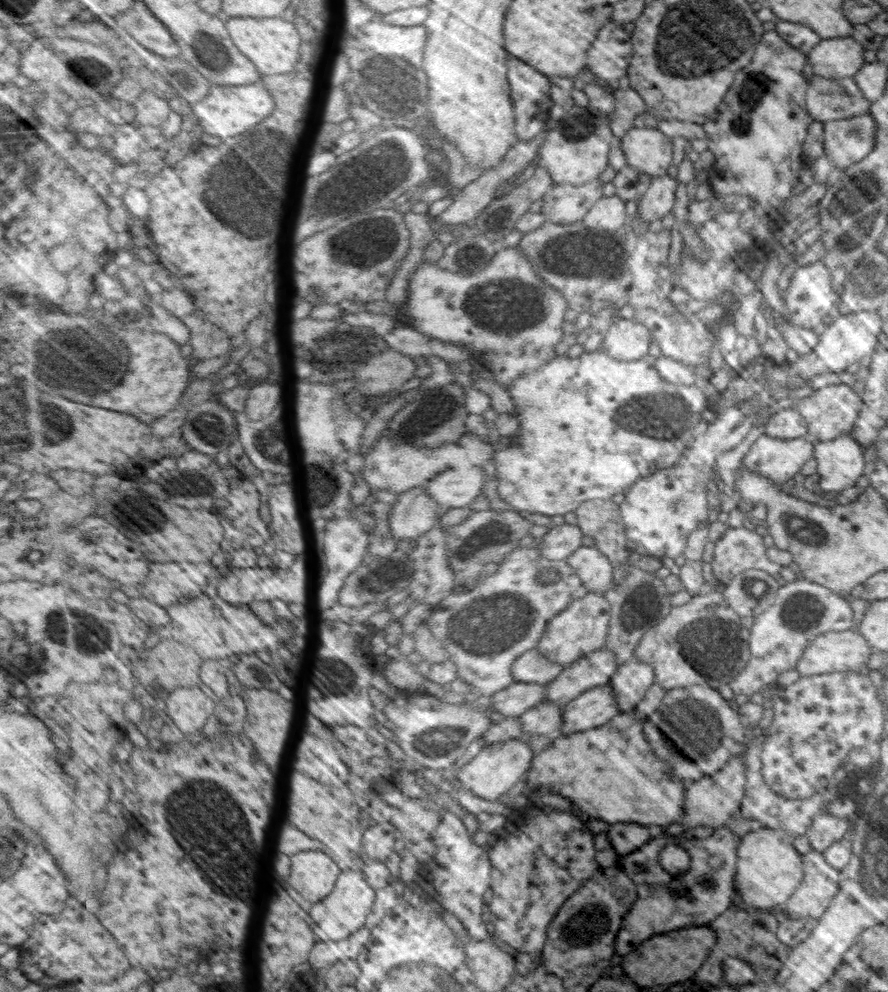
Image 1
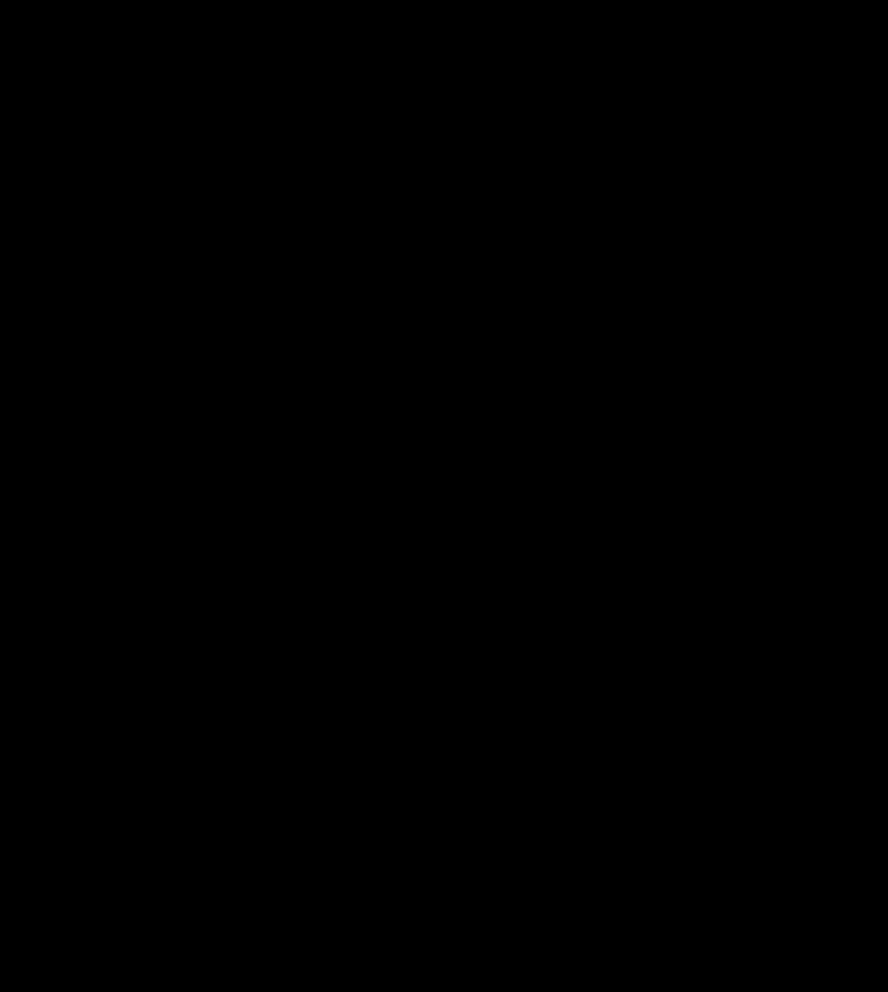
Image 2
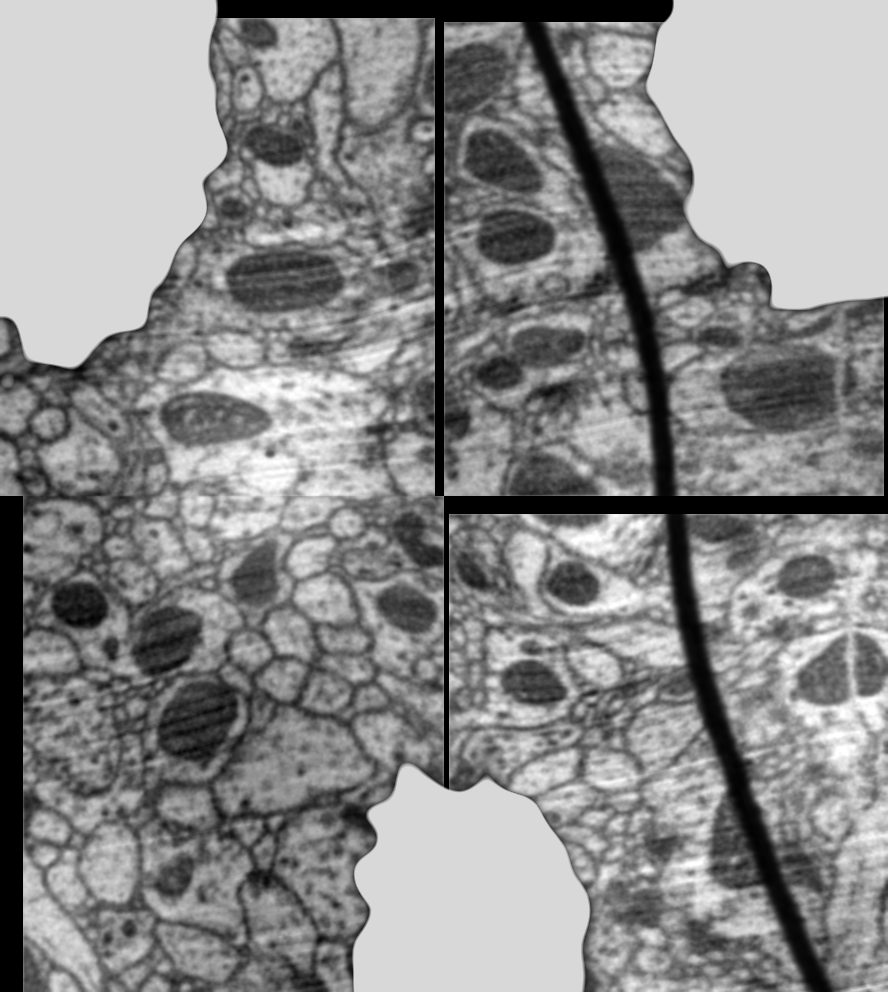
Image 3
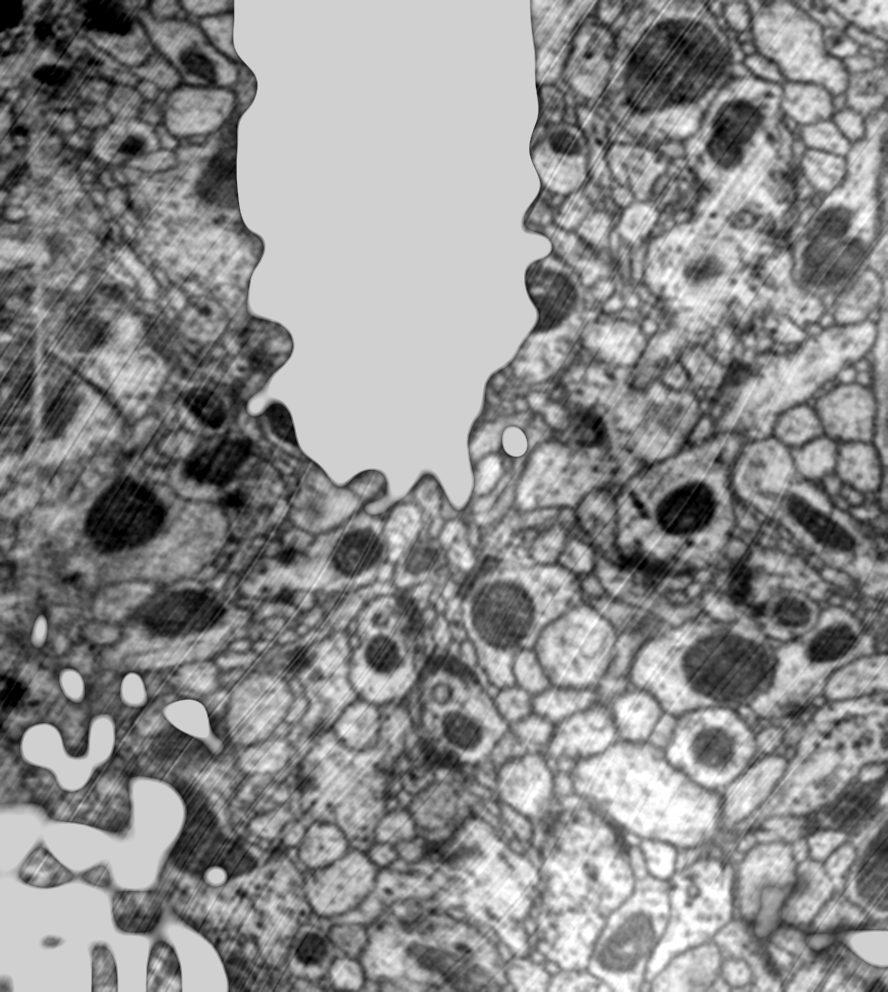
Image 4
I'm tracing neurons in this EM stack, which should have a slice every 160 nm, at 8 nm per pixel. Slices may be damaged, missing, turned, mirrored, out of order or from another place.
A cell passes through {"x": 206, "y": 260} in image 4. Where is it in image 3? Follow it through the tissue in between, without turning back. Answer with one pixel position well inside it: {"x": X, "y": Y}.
{"x": 654, "y": 226}

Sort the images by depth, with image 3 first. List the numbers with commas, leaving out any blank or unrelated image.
3, 1, 4

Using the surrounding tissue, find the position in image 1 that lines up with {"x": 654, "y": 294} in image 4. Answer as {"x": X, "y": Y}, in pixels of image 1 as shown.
{"x": 650, "y": 295}

